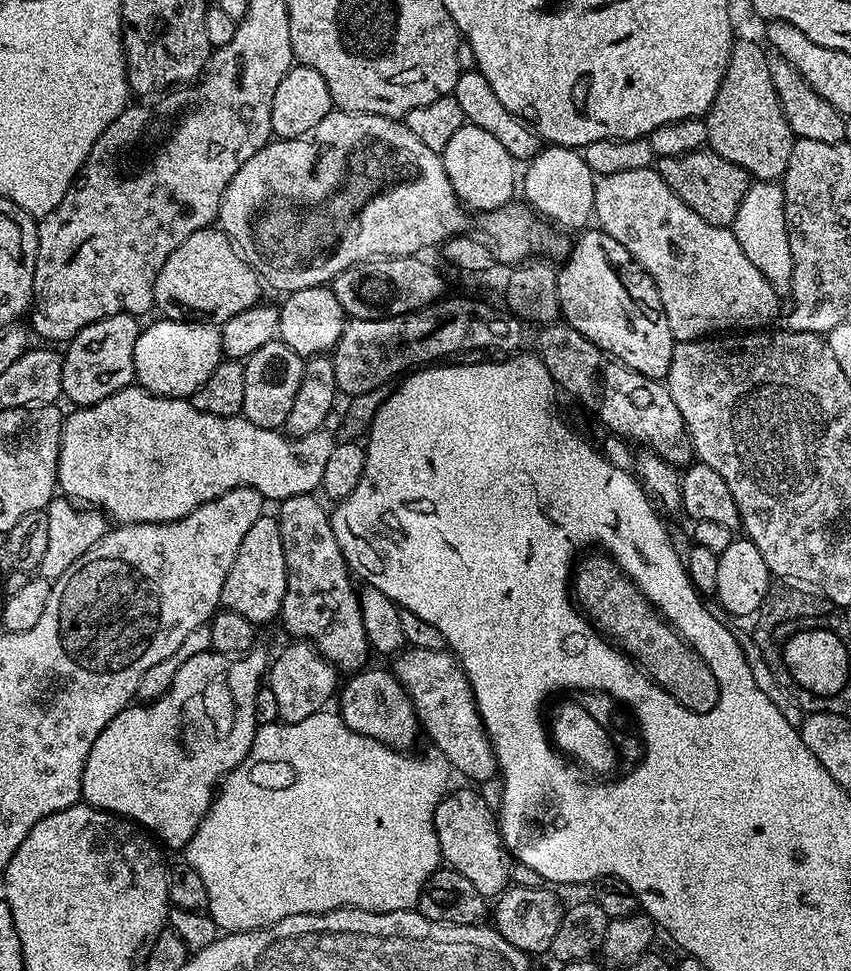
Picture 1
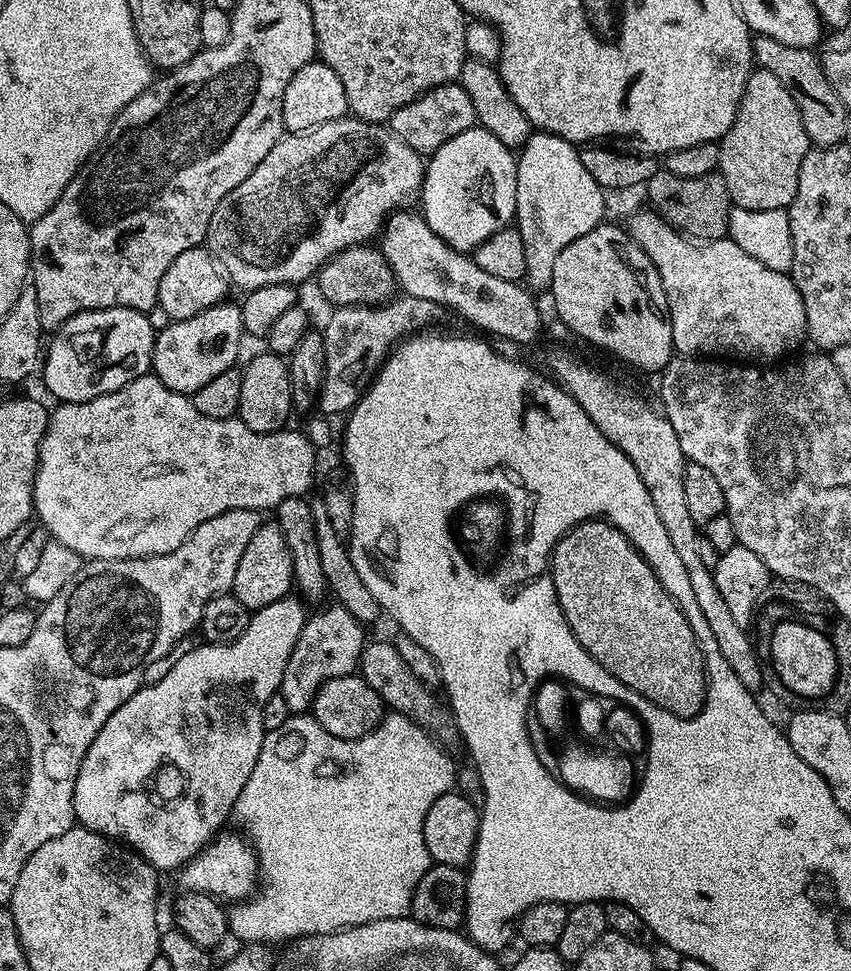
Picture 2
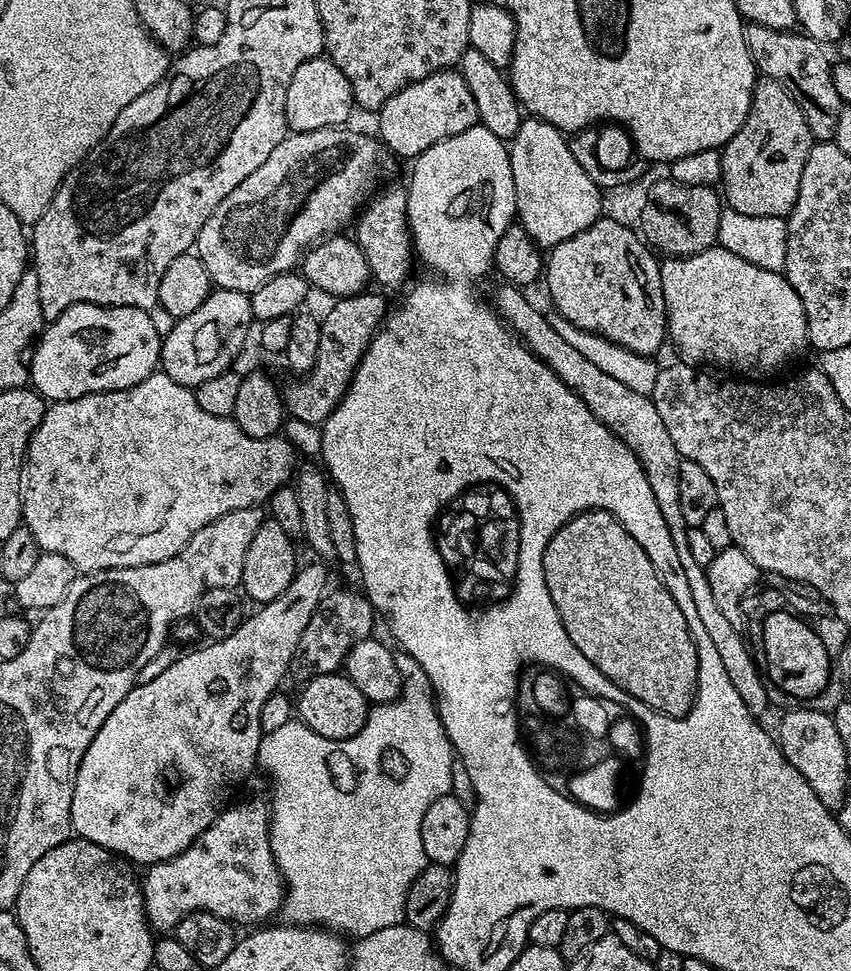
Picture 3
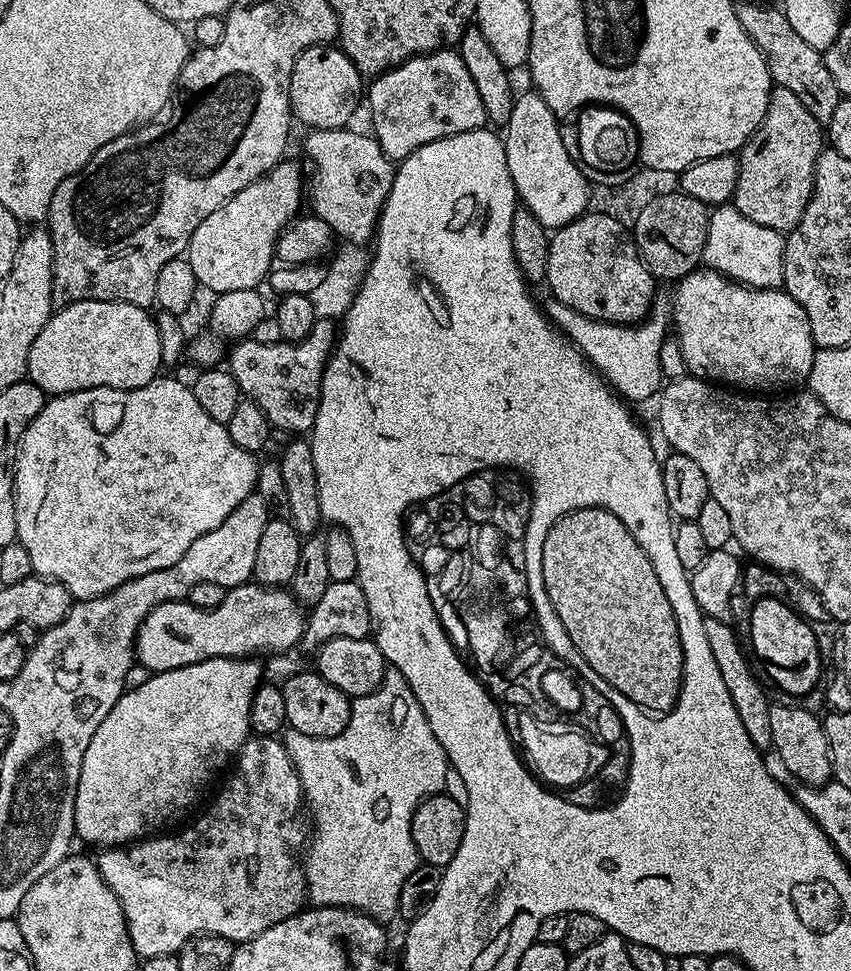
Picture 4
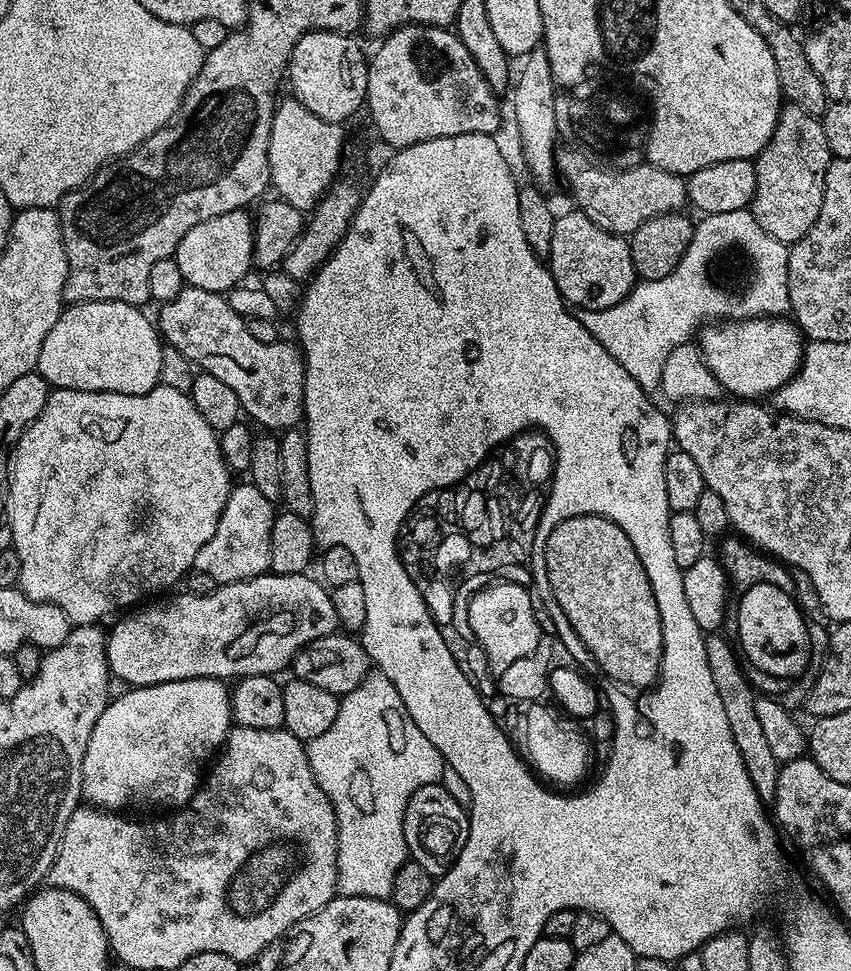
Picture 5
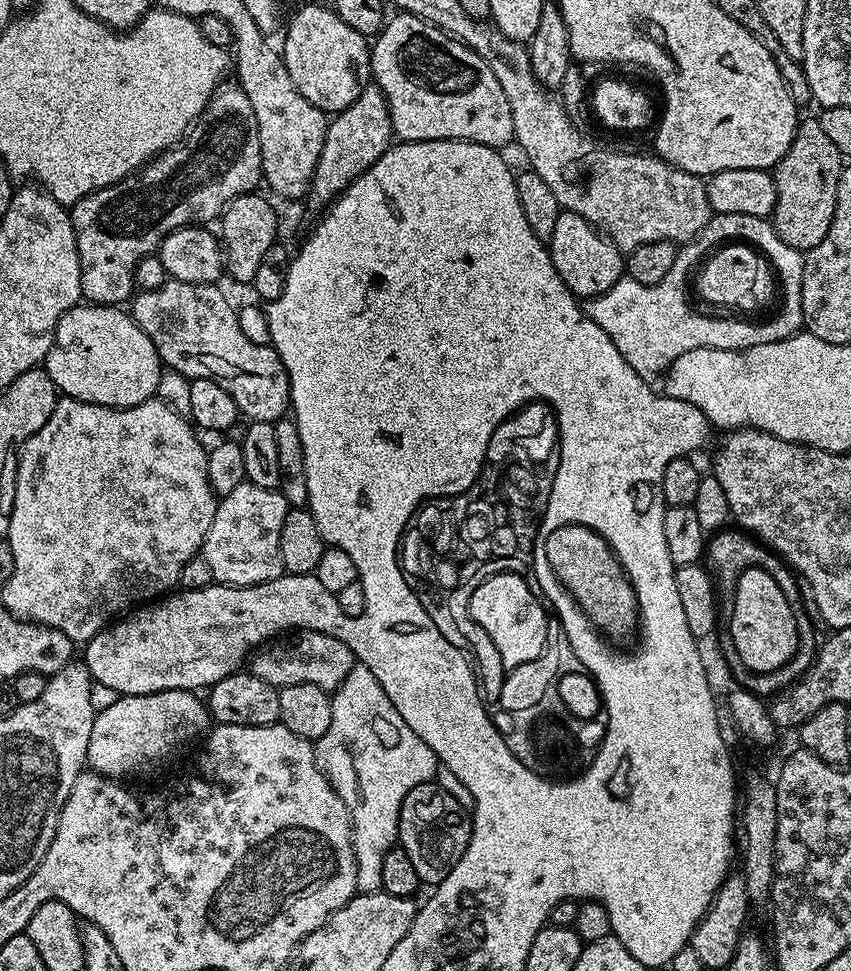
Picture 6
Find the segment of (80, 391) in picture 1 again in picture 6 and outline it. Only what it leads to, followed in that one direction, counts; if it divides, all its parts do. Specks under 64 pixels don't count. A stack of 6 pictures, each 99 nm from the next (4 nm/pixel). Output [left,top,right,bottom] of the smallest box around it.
[46,306,162,408]

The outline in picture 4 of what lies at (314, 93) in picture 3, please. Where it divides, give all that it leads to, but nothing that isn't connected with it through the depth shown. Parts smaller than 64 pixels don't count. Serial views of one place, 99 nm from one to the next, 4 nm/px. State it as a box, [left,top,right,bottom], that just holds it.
[288,44,366,130]

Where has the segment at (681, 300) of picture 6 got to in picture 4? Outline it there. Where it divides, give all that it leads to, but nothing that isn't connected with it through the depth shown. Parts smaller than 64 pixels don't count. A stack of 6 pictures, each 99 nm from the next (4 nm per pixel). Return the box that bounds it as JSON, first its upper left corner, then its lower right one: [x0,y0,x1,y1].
[546,206,785,401]

